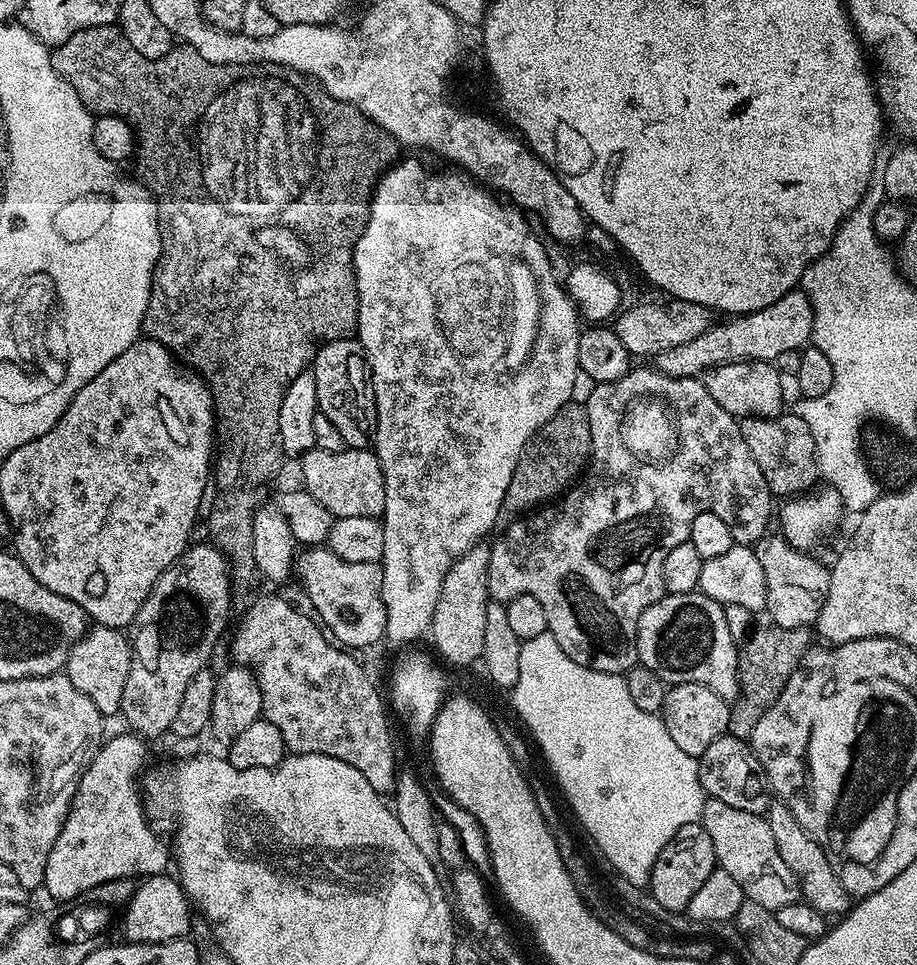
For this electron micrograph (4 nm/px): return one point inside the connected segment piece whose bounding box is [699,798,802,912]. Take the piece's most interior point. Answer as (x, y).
(744, 846)

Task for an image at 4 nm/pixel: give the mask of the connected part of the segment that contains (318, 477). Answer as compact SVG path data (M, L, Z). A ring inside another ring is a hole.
M315 447L299 457L300 476L304 479L303 491L308 492L334 518L383 517L386 506L386 486L382 466L375 451L368 448L345 447L341 452L331 452Z

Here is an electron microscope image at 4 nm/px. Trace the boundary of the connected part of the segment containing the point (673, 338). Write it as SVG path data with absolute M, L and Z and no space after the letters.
M675 298L665 301L665 304L636 304L633 308L625 307L615 317L614 327L618 338L622 338L622 346L626 346L626 350L634 358L655 358L659 352L674 350L674 346L686 346L686 342L698 338L698 334L705 332L713 323L713 313L700 304Z

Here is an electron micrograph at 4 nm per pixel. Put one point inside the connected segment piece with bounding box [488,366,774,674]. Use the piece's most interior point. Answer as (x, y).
(593, 557)

